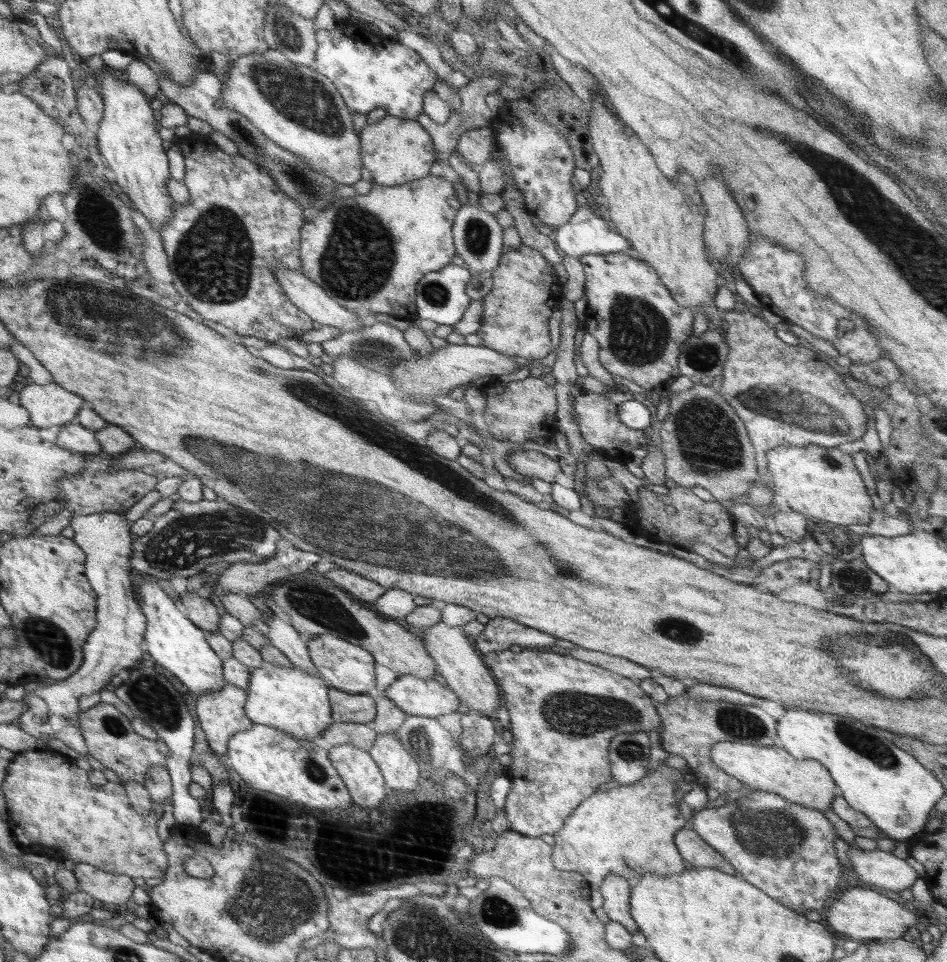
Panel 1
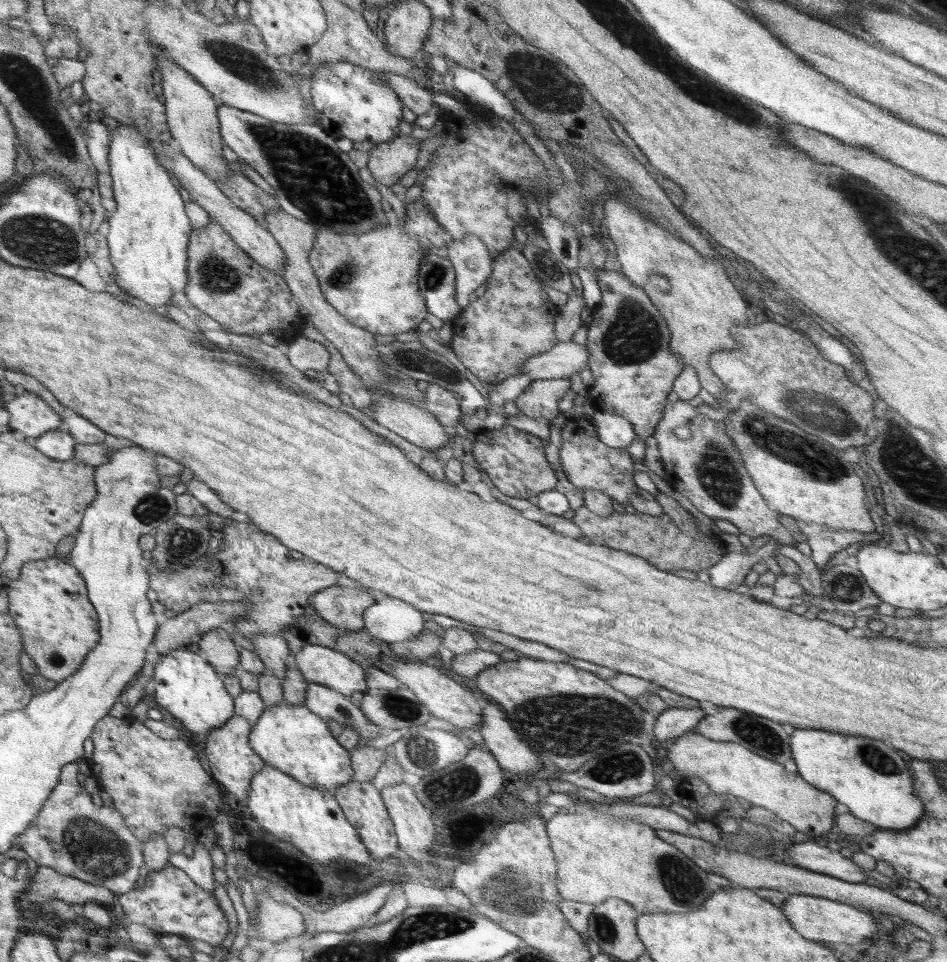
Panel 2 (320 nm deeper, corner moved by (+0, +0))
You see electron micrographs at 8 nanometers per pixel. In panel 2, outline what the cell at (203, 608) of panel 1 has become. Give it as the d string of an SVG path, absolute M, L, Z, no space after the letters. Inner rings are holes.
M228 627L205 632L198 646L221 676L239 671L239 648L234 644Z

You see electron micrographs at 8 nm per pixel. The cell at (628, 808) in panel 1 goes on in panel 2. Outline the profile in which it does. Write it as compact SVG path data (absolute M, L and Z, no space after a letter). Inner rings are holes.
M577 799L576 809L570 813L558 812L554 814L553 818L545 823L546 834L554 854L554 859L557 866L556 888L558 893L564 900L574 900L576 902L585 902L588 904L602 904L609 898L620 898L631 904L639 915L642 914L656 914L660 912L696 912L698 908L704 904L704 900L708 900L708 896L712 896L714 890L717 890L717 885L708 880L709 873L703 868L700 868L692 859L687 858L678 848L664 842L657 836L657 830L648 827L647 825L640 824L630 819L614 819L614 817L606 818L604 813L598 813L596 809L598 803L592 801Z

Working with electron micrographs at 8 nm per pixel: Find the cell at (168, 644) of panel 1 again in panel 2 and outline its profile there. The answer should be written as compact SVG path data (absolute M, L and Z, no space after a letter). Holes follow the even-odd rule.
M186 646L175 648L159 657L153 670L150 691L160 708L178 718L187 732L194 734L208 734L222 727L235 715L235 699L227 691L222 676L215 671L204 653L190 652Z

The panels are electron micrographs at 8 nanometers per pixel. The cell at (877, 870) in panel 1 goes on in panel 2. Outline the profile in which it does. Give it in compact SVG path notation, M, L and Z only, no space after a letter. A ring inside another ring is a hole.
M810 842L794 844L784 850L792 865L826 874L850 883L865 883L864 869L844 858L840 852L833 852L827 847L820 847Z

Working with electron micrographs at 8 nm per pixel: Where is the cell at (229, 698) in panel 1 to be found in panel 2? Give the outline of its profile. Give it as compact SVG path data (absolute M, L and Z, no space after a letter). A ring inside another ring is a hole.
M234 715L222 727L211 730L206 738L206 758L209 760L212 776L215 776L215 779L219 780L220 784L230 794L234 794L238 800L247 799L251 780L257 772L260 772L266 766L263 757L251 747L252 729L253 725L247 717Z

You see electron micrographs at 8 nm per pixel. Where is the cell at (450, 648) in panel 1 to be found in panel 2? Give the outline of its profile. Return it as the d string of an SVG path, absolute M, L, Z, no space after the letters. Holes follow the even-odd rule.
M484 699L484 702L486 705L483 708L483 720L478 730L501 770L507 770L510 774L524 774L524 776L538 772L542 768L542 762L520 740L520 736L508 722L505 711L492 701Z

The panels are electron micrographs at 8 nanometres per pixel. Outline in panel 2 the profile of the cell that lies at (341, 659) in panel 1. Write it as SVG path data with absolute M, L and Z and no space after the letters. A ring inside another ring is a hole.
M307 644L295 654L295 662L307 682L323 684L349 697L353 692L368 690L362 667L327 646Z

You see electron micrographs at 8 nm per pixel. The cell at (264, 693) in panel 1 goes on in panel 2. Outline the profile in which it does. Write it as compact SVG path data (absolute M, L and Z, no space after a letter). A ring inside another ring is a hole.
M284 700L279 705L267 707L251 730L250 743L265 764L290 773L303 784L333 792L336 787L353 780L351 752L338 744L328 730L326 719L312 712L306 704L290 705Z

